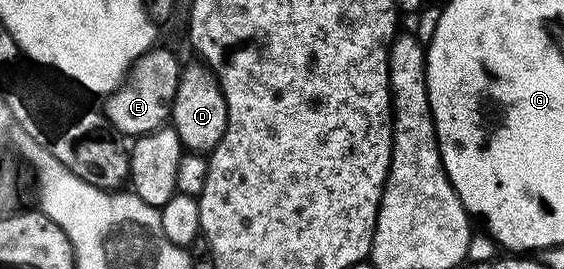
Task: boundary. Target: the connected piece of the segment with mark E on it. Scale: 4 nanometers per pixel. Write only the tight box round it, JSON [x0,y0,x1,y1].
[105,49,181,139]

